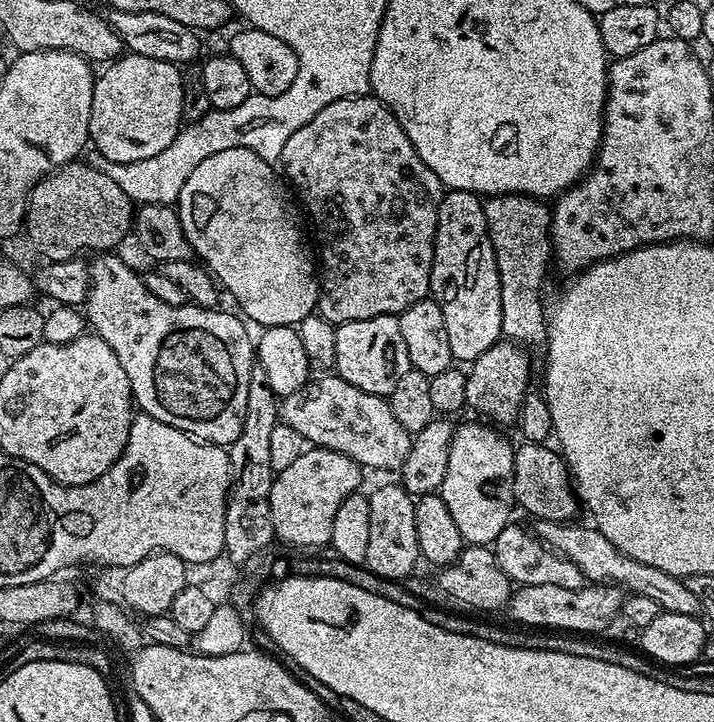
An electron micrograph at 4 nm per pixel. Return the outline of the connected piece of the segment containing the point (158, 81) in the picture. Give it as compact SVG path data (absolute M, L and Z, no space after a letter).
M124 54L101 72L104 73L96 76L88 131L94 148L96 144L95 151L110 162L123 164L142 162L142 158L162 154L180 133L185 119L181 69L158 58Z

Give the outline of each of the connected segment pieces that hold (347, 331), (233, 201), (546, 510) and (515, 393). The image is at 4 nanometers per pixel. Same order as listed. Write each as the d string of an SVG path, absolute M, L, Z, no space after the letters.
M396 316L362 318L341 324L336 329L334 343L335 375L350 382L350 386L358 386L358 390L366 390L366 394L387 398L410 367L406 342L402 338L400 321Z
M245 148L210 154L210 158L202 158L202 162L194 166L190 178L186 178L186 186L182 186L178 201L182 230L193 253L216 277L221 289L227 295L229 292L240 303L239 311L253 325L260 324L264 328L287 324L298 326L317 311L320 303L318 264L313 249L311 252L304 241L304 228L300 225L301 213L292 212L298 208L297 201L285 181L278 172L276 177L272 168L275 167L269 161L258 158L258 154Z
M524 442L514 450L514 502L534 520L570 522L580 510L570 470L563 457L546 444Z
M504 338L494 346L490 346L490 350L486 350L486 354L471 361L466 378L467 407L473 408L480 415L477 417L483 418L493 425L515 425L520 419L520 404L530 391L528 375L532 372L532 364L528 361L528 357L530 357L529 353L523 347Z

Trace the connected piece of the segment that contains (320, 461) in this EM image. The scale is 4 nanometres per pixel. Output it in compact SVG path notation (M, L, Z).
M309 447L302 454L302 458L286 470L275 473L273 486L270 488L270 514L273 515L273 530L277 541L285 540L296 548L308 548L304 550L320 550L323 546L331 545L332 531L334 530L334 514L338 514L338 506L346 502L346 498L353 492L361 491L360 475L362 469L355 460L344 452L336 452L333 448Z

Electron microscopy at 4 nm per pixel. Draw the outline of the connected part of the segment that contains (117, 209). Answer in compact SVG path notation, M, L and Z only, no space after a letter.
M73 162L64 164L56 172L44 176L32 187L28 195L28 210L26 213L26 233L28 240L41 252L48 262L71 260L83 248L93 248L93 253L104 254L116 250L124 239L129 239L134 228L134 202L126 194L122 194L122 186L106 178L102 170L98 170L91 162Z

